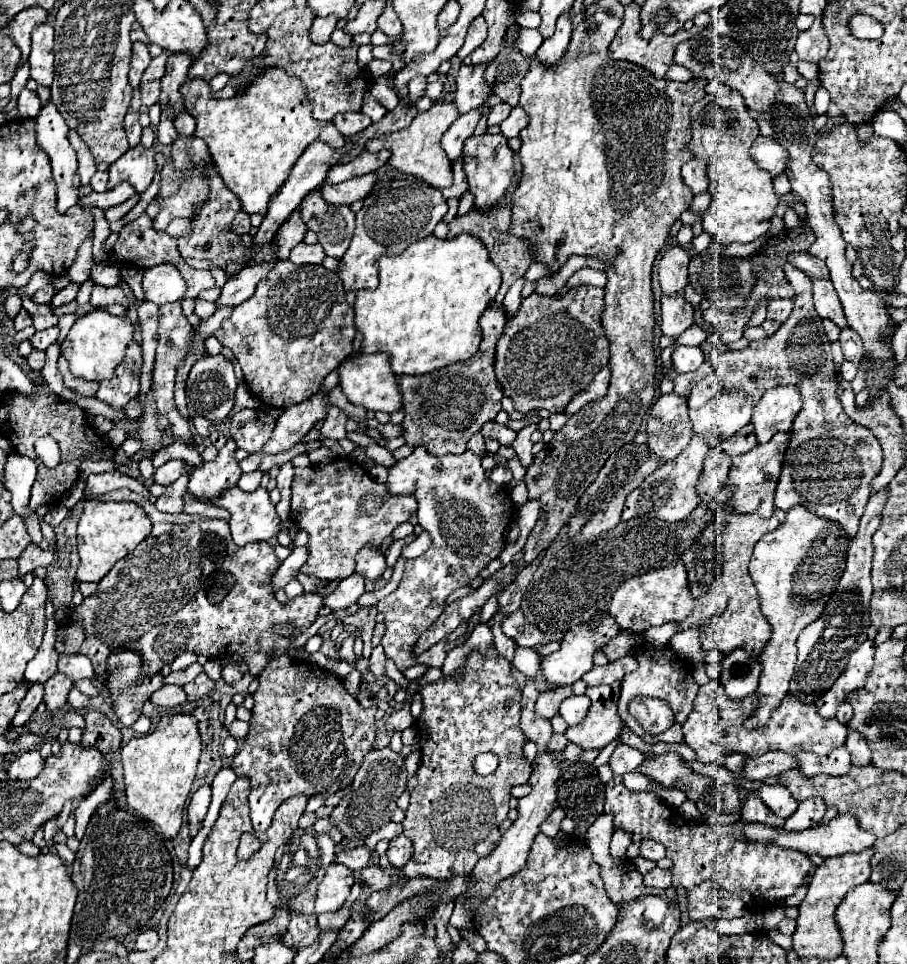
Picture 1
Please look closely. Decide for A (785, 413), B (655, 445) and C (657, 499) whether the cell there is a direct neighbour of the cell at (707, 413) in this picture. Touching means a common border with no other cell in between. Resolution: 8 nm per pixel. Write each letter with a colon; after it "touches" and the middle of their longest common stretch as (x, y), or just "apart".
A: touches (752, 412)
B: touches (690, 420)
C: touches (701, 431)

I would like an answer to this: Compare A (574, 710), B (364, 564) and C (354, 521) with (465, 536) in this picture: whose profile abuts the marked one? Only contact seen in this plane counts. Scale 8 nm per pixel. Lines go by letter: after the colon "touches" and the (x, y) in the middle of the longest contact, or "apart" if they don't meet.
A: apart
B: apart
C: touches (410, 497)

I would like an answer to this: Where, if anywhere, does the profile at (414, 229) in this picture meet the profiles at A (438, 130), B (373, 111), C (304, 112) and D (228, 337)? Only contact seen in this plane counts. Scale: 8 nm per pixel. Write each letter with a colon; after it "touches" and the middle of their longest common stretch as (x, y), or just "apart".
A: touches (427, 183)
B: apart
C: apart
D: touches (341, 281)

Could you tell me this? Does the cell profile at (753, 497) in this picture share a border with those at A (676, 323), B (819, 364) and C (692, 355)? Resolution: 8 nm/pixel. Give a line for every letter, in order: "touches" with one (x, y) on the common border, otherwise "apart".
A: apart
B: touches (781, 469)
C: apart

